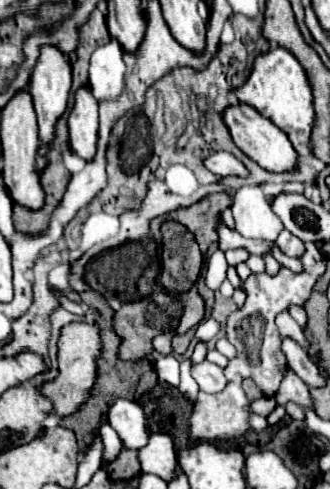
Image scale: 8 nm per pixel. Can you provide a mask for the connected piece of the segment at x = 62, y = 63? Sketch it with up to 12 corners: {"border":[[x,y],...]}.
{"border":[[40,45],[30,93],[38,115],[38,167],[66,109],[70,61],[56,45]]}

